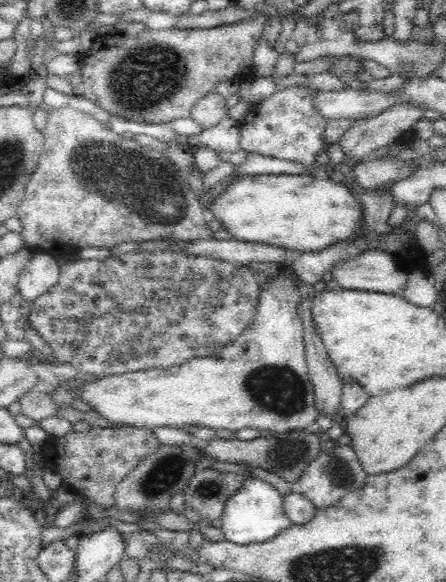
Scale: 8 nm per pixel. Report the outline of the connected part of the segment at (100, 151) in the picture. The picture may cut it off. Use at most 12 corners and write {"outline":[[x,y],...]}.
{"outline":[[48,110],[16,209],[55,256],[209,240],[188,176],[79,110]]}

